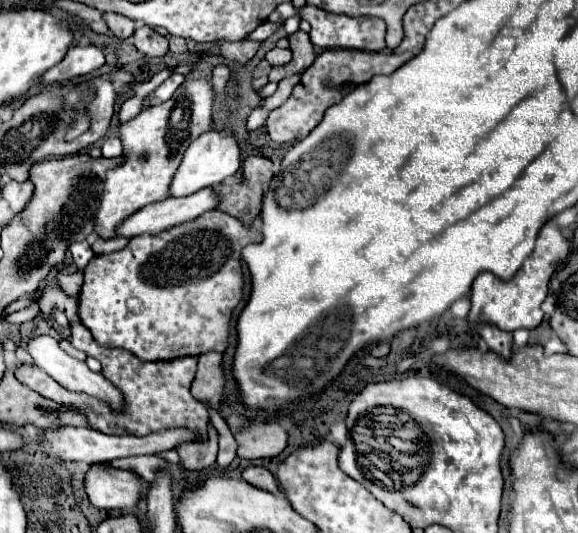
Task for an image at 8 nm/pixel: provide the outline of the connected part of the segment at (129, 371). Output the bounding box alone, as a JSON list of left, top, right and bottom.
[17,322,209,442]

